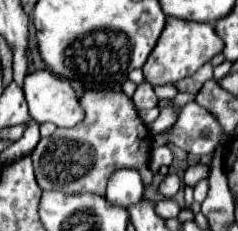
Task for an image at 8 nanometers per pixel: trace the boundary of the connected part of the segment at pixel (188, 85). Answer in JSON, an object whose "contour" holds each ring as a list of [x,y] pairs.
{"contour":[[[210,63],[202,65],[202,69],[198,69],[194,75],[184,77],[182,81],[176,81],[174,87],[178,89],[178,93],[198,93],[202,83],[208,79],[212,79],[212,65]]]}

